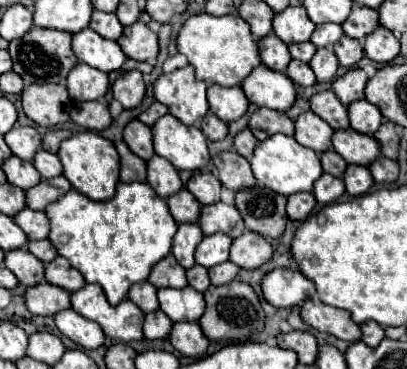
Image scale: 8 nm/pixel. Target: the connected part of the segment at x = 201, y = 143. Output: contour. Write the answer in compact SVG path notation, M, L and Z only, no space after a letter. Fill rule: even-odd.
M165 114L151 130L155 152L167 158L177 170L197 172L211 162L207 138L199 128L185 126L175 116Z

